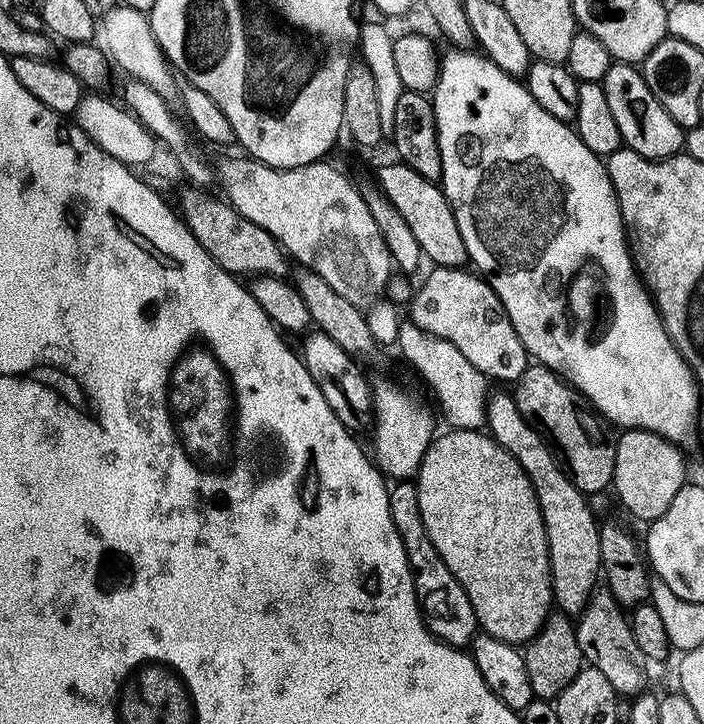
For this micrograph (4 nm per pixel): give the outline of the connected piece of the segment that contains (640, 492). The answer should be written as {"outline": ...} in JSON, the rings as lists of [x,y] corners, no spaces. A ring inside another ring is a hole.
{"outline":[[[630,428],[619,433],[620,437],[615,437],[616,457],[614,458],[614,474],[612,475],[611,487],[616,488],[616,496],[624,503],[624,508],[632,516],[637,516],[643,522],[657,520],[674,502],[674,494],[682,490],[686,483],[684,476],[684,456],[681,445],[671,444],[666,438],[654,434],[650,430],[641,428]]]}

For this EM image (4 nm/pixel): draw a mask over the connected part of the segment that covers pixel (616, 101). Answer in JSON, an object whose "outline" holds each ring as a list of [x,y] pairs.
{"outline":[[[613,62],[606,70],[602,81],[606,90],[606,102],[614,113],[614,122],[618,122],[621,141],[647,160],[667,160],[677,155],[685,147],[685,129],[681,128],[670,114],[654,98],[650,86],[646,86],[643,71],[635,64]]]}

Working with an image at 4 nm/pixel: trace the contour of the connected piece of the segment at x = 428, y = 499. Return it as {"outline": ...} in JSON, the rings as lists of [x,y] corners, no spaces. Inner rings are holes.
{"outline":[[[470,429],[448,430],[445,436],[437,435],[432,441],[432,445],[426,450],[426,454],[420,463],[420,471],[414,477],[414,483],[418,490],[418,510],[422,514],[422,526],[426,526],[426,534],[430,534],[430,542],[434,542],[434,550],[438,550],[442,562],[458,578],[458,582],[466,590],[470,602],[474,606],[476,623],[487,635],[498,638],[507,644],[517,646],[527,645],[529,640],[536,637],[537,632],[544,625],[554,608],[552,599],[552,570],[550,568],[550,558],[548,557],[548,543],[546,542],[546,530],[544,529],[544,519],[542,510],[538,506],[538,498],[534,494],[534,486],[522,470],[522,466],[508,453],[503,446],[493,440],[487,431],[472,431]]]}

